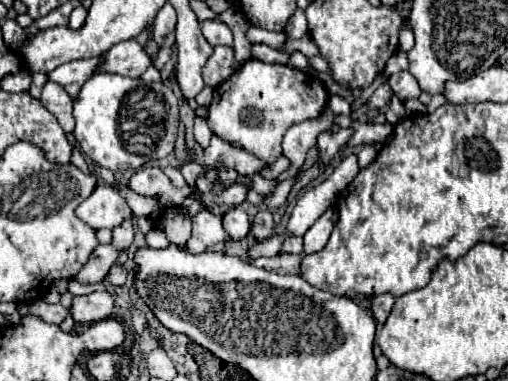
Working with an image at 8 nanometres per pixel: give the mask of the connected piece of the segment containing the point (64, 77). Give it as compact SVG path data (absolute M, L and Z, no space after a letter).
M102 58L66 62L66 64L58 66L56 70L52 70L48 76L50 76L52 82L58 82L60 86L64 86L66 92L68 92L72 98L76 98L76 96L78 96L78 90L84 86L86 78L94 76L100 64L102 64Z

